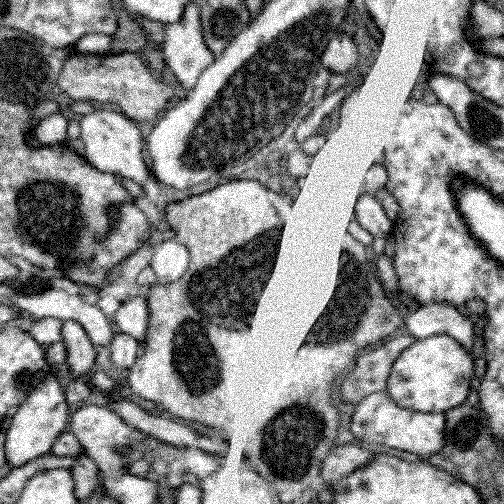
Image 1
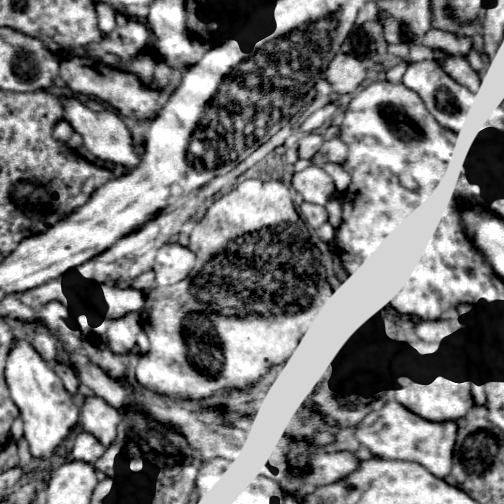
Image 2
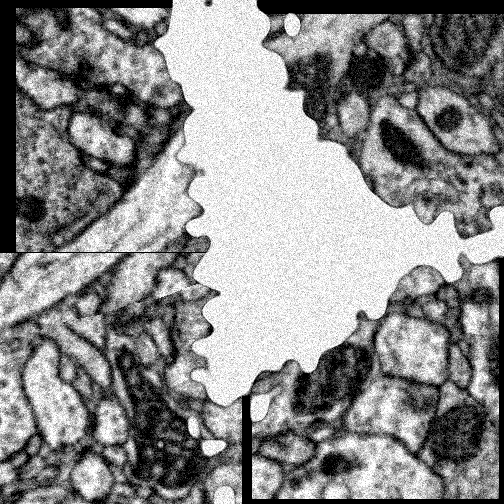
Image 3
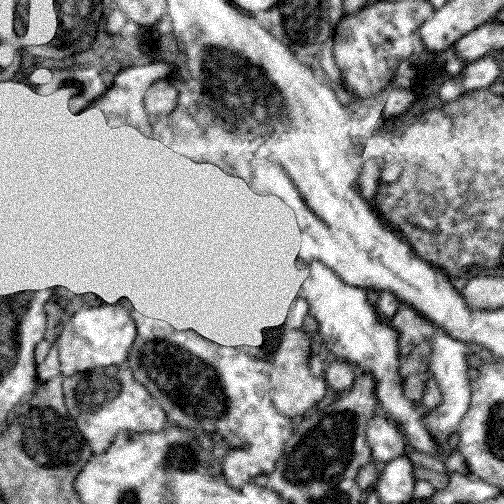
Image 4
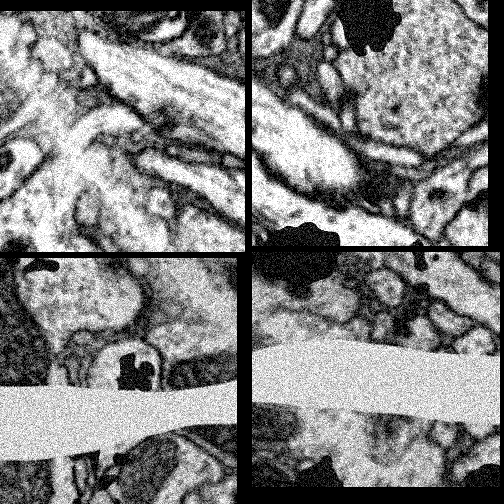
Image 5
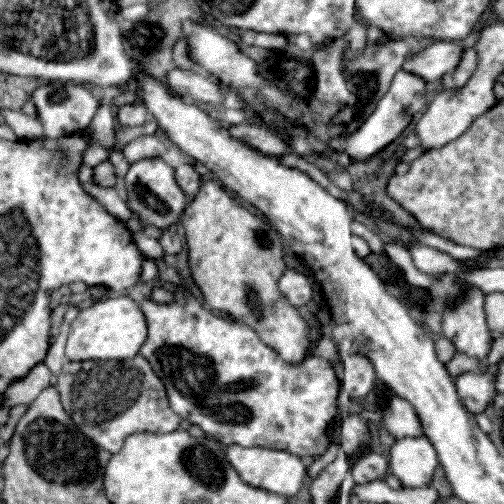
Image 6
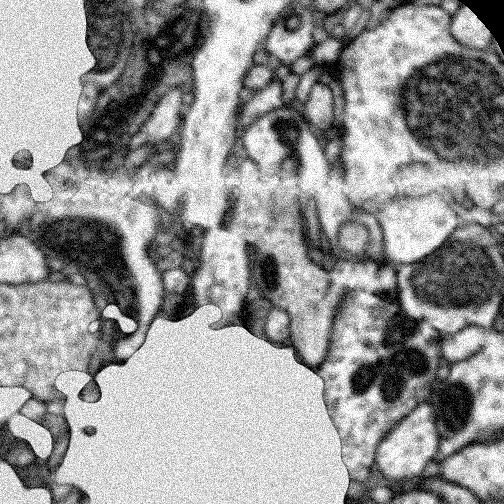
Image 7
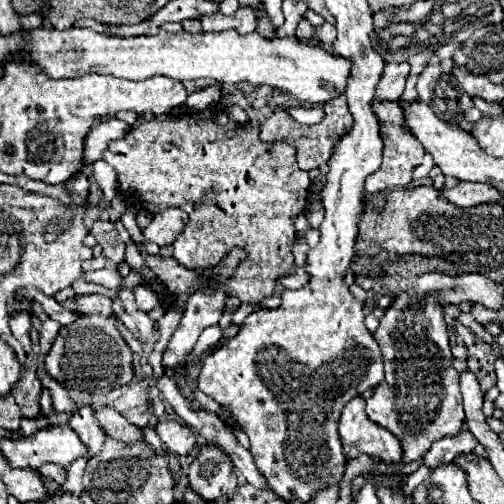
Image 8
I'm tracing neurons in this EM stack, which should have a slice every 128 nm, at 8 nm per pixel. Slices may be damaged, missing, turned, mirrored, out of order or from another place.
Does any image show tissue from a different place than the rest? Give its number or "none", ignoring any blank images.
8

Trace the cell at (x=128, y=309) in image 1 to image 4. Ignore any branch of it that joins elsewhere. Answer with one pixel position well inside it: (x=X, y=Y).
(x=387, y=306)

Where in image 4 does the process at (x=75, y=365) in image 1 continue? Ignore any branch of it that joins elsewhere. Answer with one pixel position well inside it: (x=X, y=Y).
(x=412, y=329)

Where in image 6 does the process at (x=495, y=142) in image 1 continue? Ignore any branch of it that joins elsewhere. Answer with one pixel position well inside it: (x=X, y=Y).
(x=63, y=109)

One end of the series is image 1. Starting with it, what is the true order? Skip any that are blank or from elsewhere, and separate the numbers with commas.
1, 2, 3, 4, 5, 6, 7

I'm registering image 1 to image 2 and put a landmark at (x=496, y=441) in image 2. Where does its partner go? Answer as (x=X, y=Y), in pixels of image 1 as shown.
(x=483, y=429)

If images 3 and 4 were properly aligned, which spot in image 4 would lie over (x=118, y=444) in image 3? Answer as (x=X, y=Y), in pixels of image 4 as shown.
(x=370, y=464)

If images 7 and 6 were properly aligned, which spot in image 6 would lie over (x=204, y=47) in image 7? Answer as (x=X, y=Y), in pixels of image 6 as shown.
(x=147, y=64)

